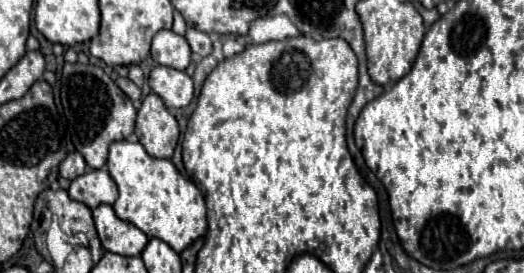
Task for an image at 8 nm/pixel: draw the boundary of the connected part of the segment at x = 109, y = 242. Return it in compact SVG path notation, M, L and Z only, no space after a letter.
M101 204L99 208L93 210L93 220L103 248L113 254L137 256L149 242L149 238L139 228L119 220L113 208L107 204Z

